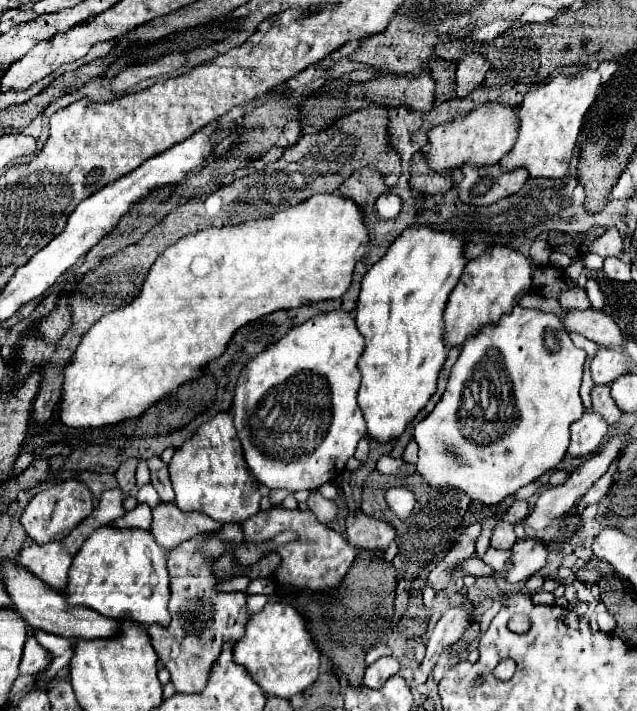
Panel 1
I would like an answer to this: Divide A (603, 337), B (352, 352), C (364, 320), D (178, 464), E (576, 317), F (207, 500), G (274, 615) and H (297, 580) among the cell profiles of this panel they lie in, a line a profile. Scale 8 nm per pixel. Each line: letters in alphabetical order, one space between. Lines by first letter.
A E
B
C
D F
G
H

